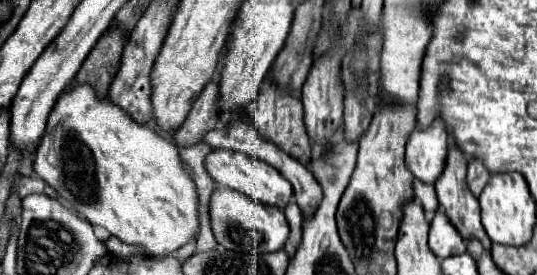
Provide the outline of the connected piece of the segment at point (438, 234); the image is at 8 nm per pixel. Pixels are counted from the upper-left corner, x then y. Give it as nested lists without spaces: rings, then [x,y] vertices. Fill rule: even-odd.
[[[437,209],[435,217],[431,221],[429,247],[439,259],[445,259],[451,255],[461,255],[467,251],[463,237],[459,237],[459,231],[453,227],[453,223],[449,221],[449,217],[445,215],[443,209]]]

